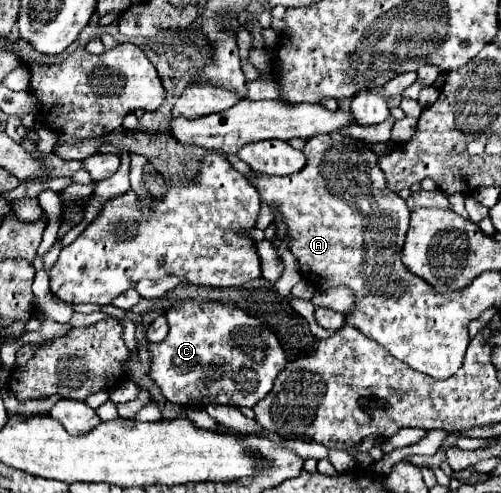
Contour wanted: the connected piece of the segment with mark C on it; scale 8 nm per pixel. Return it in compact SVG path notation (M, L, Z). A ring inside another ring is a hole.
M180 303L178 309L172 309L166 313L170 333L164 343L150 343L150 355L152 355L152 373L150 377L158 383L162 389L162 395L176 405L192 405L192 407L204 407L208 403L218 405L230 405L230 407L254 407L258 405L268 391L272 389L272 383L276 375L284 369L286 355L280 347L280 341L276 335L272 335L270 329L260 327L260 321L246 311L232 307L232 305L220 305L220 303Z

